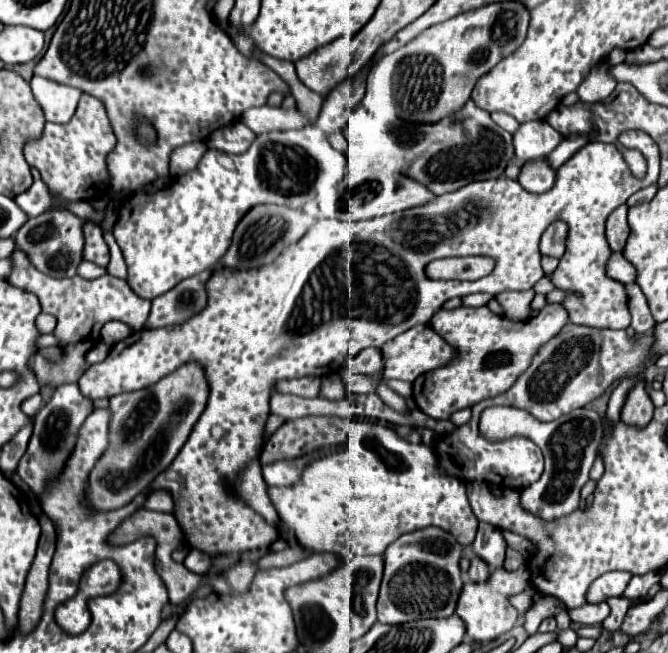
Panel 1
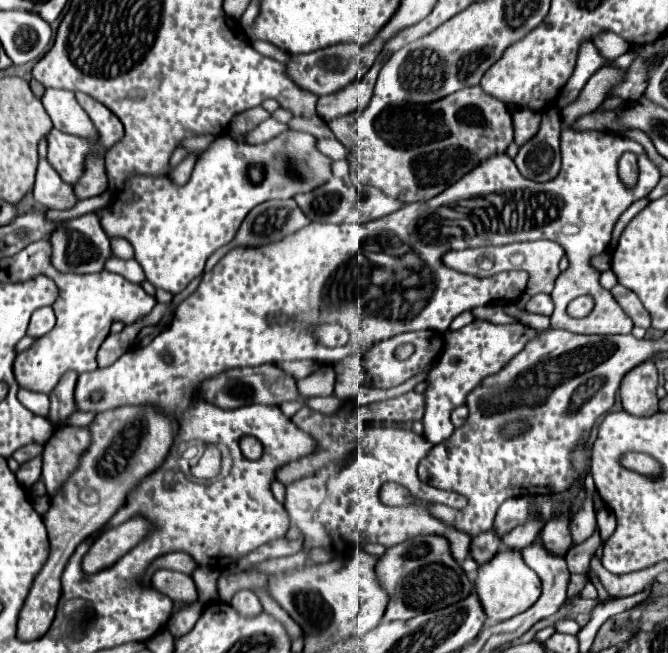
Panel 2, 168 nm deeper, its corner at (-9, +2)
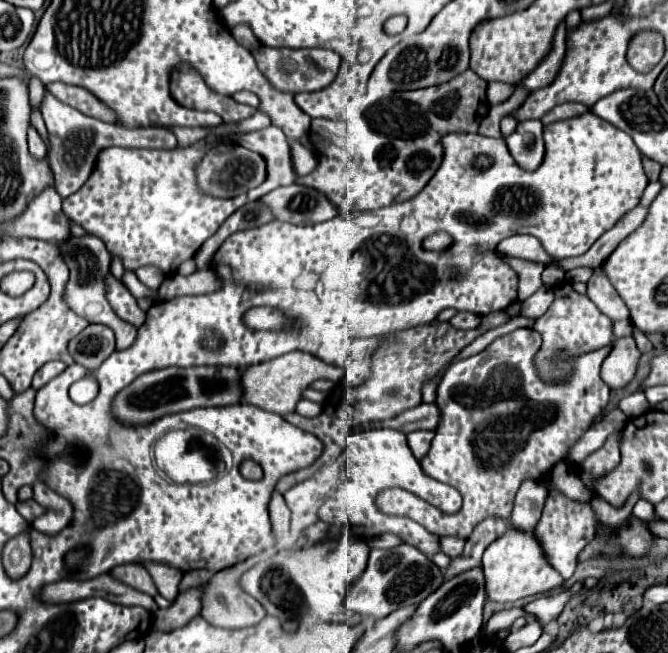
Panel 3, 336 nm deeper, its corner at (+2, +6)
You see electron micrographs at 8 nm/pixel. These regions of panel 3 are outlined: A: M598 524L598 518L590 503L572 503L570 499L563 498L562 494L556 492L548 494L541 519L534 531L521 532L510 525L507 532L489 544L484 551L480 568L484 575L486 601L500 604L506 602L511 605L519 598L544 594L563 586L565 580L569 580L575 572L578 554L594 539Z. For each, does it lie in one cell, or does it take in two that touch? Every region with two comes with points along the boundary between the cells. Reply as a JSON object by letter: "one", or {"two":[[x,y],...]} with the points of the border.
{"A":{"two":[[534,531],[533,536],[547,563],[565,579]]}}

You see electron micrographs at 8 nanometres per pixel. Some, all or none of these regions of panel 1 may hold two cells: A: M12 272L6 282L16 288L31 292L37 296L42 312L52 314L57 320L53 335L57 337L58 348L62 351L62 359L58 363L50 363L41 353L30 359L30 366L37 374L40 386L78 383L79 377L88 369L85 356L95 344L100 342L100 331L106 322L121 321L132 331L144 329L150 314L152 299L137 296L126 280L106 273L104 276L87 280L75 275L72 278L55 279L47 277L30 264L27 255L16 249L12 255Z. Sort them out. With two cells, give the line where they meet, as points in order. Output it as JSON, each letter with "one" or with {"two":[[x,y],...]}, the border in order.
{"A":"one"}

